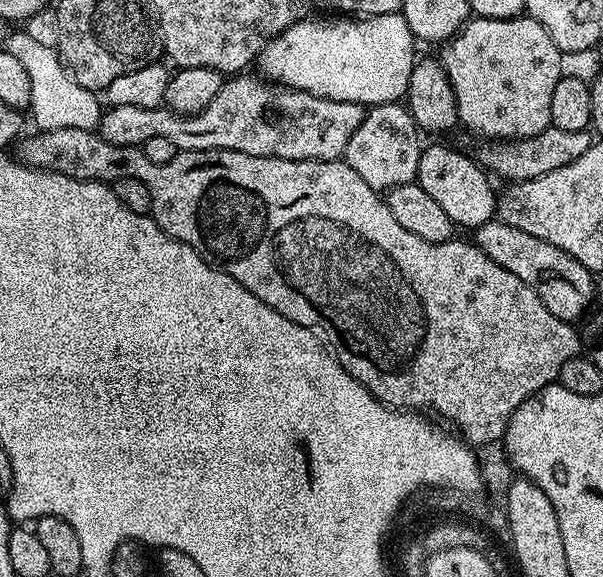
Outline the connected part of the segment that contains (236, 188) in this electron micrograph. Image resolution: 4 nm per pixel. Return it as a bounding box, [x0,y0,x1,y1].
[18,128,582,448]

